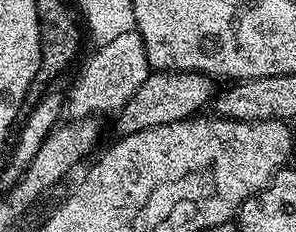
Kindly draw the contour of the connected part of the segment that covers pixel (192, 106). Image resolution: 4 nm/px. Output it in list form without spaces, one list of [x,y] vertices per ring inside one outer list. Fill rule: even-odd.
[[[152,72],[132,92],[132,96],[122,109],[117,111],[114,122],[115,135],[123,136],[144,132],[148,128],[156,128],[164,124],[176,124],[187,121],[199,113],[202,105],[209,103],[216,94],[216,82],[209,74],[193,74],[192,72]]]

